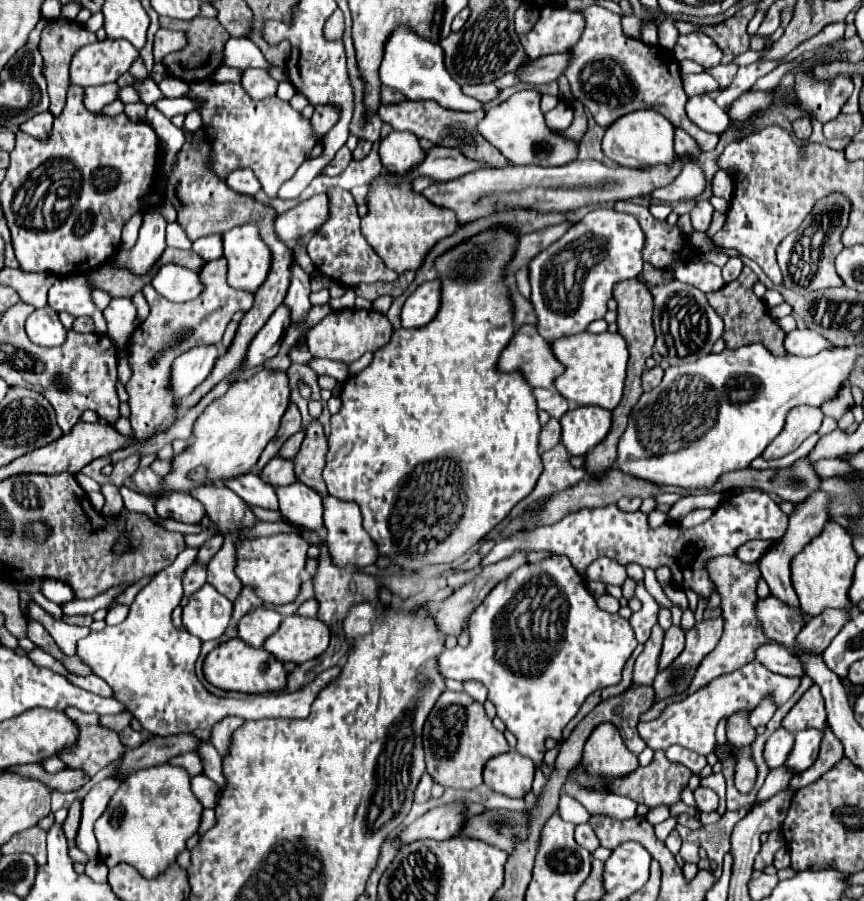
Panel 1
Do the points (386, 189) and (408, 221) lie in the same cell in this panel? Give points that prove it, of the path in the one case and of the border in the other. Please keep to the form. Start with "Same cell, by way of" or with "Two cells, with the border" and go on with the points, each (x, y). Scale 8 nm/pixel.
Same cell, by way of (395, 195)

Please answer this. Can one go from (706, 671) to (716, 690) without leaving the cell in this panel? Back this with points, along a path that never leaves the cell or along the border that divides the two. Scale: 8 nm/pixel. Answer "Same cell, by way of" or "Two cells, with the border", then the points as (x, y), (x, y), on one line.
Two cells, with the border (677, 701), (683, 701), (687, 695), (694, 693), (702, 686), (708, 685), (715, 677), (733, 673), (733, 671), (748, 665)

